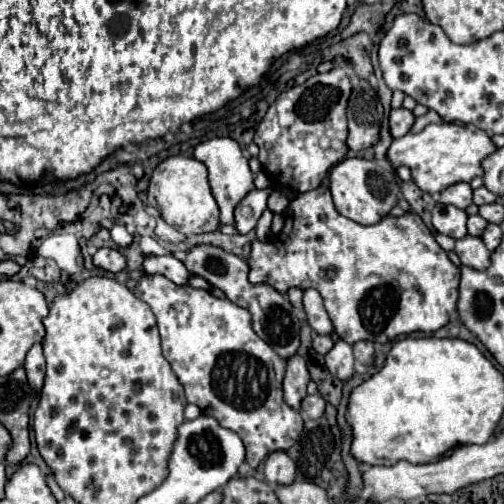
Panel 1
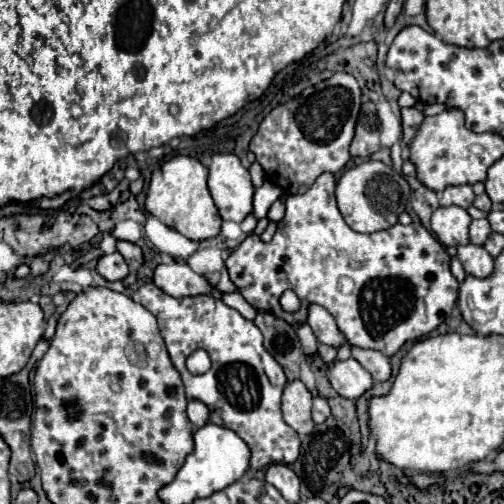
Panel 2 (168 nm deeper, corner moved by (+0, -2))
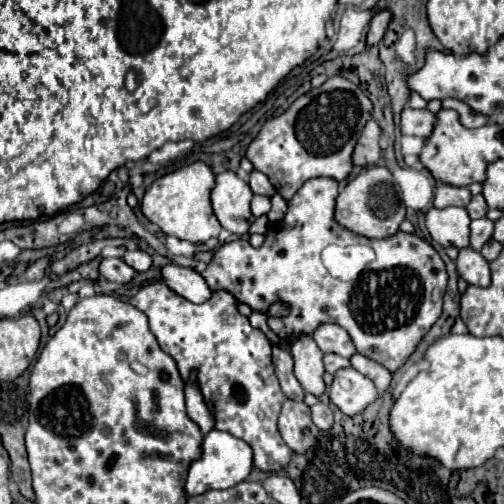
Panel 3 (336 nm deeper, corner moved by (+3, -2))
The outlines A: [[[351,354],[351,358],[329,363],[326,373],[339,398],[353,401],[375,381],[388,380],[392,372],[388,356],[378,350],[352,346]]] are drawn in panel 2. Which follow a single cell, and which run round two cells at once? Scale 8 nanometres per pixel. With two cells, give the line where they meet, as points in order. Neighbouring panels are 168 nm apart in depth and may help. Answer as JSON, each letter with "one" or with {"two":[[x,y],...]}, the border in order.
{"A":{"two":[[351,357],[364,369],[374,381]]}}

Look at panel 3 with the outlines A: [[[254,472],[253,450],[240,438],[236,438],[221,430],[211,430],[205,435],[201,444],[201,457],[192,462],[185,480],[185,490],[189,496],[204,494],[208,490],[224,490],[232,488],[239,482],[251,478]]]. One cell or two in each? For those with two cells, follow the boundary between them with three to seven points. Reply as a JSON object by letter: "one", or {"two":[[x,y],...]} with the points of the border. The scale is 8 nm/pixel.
{"A":"one"}

